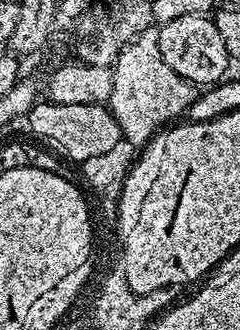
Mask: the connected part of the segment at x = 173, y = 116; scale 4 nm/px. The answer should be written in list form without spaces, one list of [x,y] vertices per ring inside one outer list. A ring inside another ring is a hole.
[[[153,25],[144,29],[119,50],[112,67],[112,85],[108,108],[119,125],[121,138],[135,147],[145,146],[164,126],[177,120],[178,115],[183,116],[198,96],[197,88],[191,82],[184,81],[176,71],[167,66],[162,57],[161,48],[158,47],[159,34],[159,26]]]

